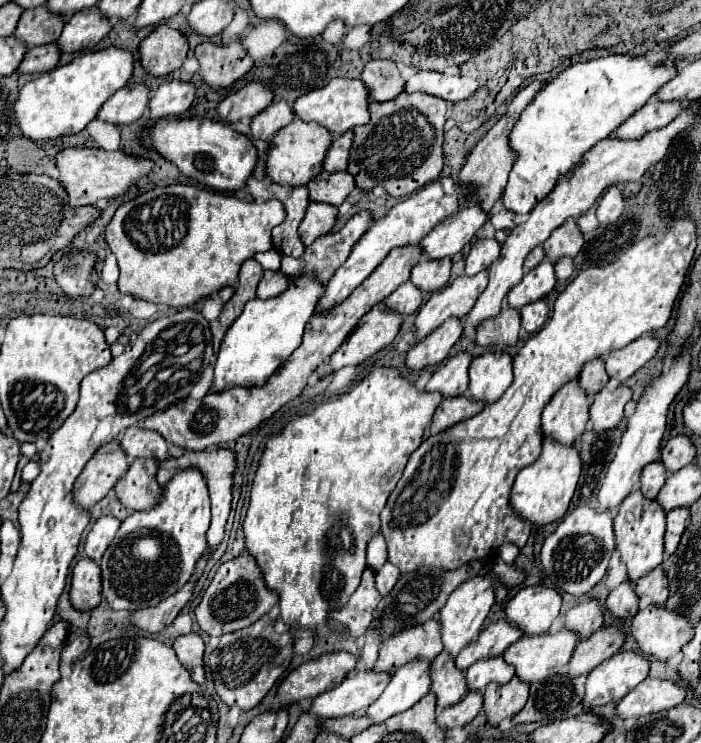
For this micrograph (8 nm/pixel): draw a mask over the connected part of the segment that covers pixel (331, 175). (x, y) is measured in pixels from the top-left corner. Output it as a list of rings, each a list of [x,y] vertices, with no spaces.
[[[321,172],[309,184],[311,200],[341,206],[355,188],[355,178],[349,172]]]

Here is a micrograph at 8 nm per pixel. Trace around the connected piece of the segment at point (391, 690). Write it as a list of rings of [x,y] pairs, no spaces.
[[[411,662],[401,666],[393,676],[383,694],[363,712],[355,712],[355,716],[371,718],[371,724],[383,724],[393,714],[401,714],[409,710],[419,698],[429,692],[429,662]]]

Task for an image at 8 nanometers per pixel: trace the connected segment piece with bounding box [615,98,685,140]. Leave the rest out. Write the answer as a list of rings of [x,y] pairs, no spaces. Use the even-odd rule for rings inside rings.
[[[651,98],[641,110],[637,110],[619,130],[615,132],[619,138],[639,138],[649,130],[657,130],[667,126],[681,110],[685,108],[685,102],[663,102],[657,98]]]

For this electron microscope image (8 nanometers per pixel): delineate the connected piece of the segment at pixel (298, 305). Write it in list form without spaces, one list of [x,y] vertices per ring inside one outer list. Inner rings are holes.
[[[301,276],[299,280],[293,280],[281,296],[269,300],[249,300],[221,342],[217,362],[213,364],[211,390],[221,392],[229,386],[263,386],[263,382],[267,382],[267,378],[299,346],[305,324],[311,318],[321,294],[323,286],[315,284],[309,276]]]

